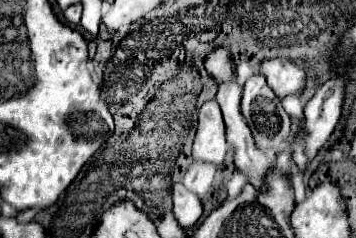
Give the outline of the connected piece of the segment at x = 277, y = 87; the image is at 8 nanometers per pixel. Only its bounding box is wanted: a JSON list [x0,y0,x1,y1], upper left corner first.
[260,59,306,97]

